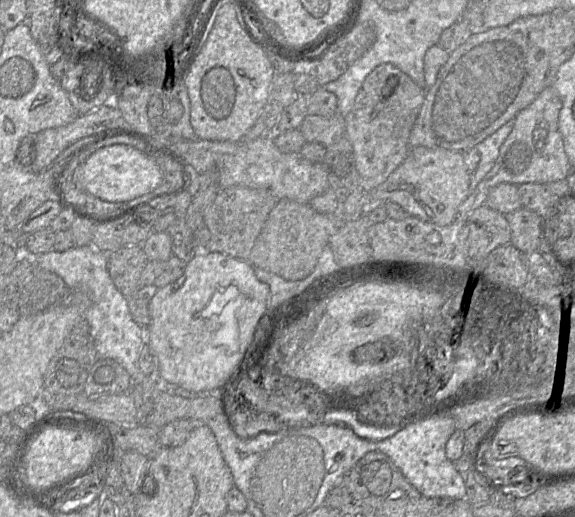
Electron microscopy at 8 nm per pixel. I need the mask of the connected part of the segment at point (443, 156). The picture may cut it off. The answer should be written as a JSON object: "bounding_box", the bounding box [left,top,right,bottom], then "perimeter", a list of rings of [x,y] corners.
{"bounding_box":[365,147,471,226],"perimeter":[[[413,147],[398,168],[382,184],[370,192],[365,191],[365,196],[371,205],[394,202],[411,216],[438,226],[447,226],[453,222],[460,205],[471,193],[471,174],[461,152]]]}

